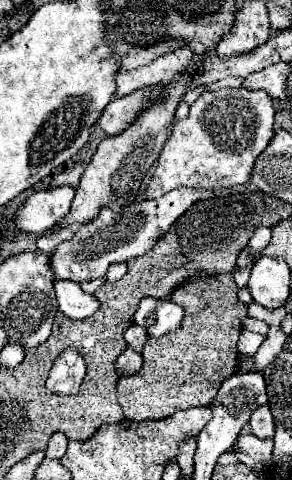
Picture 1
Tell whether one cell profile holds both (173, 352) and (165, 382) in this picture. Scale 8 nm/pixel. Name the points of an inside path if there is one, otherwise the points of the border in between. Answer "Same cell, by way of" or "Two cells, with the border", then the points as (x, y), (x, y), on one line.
Same cell, by way of (158, 369)

